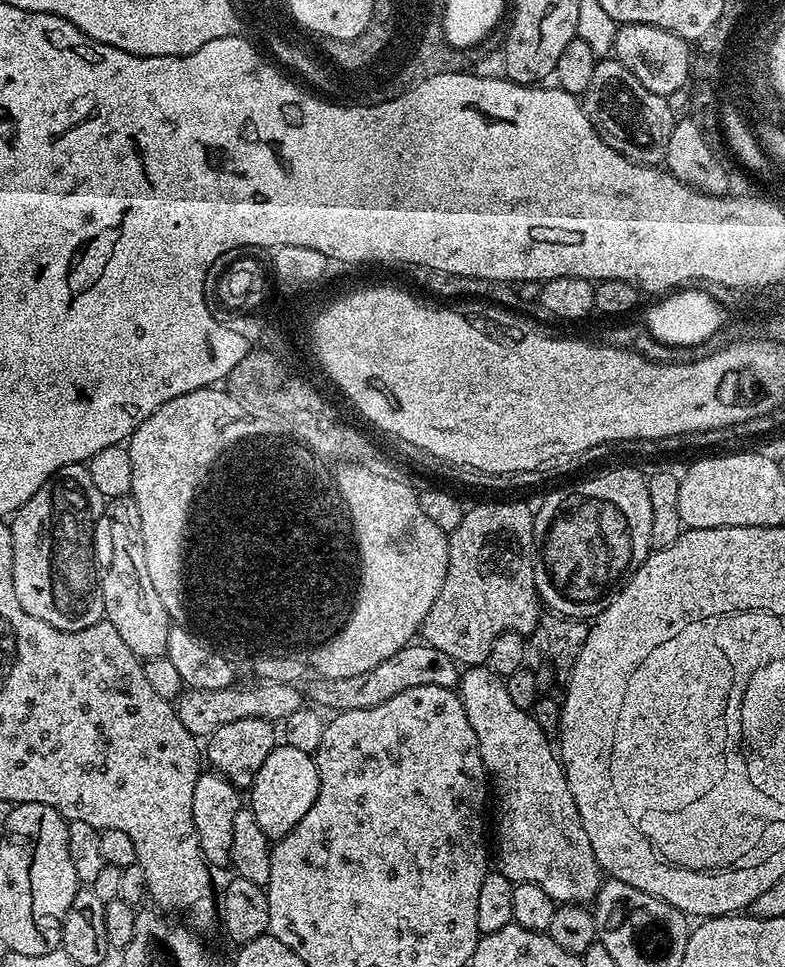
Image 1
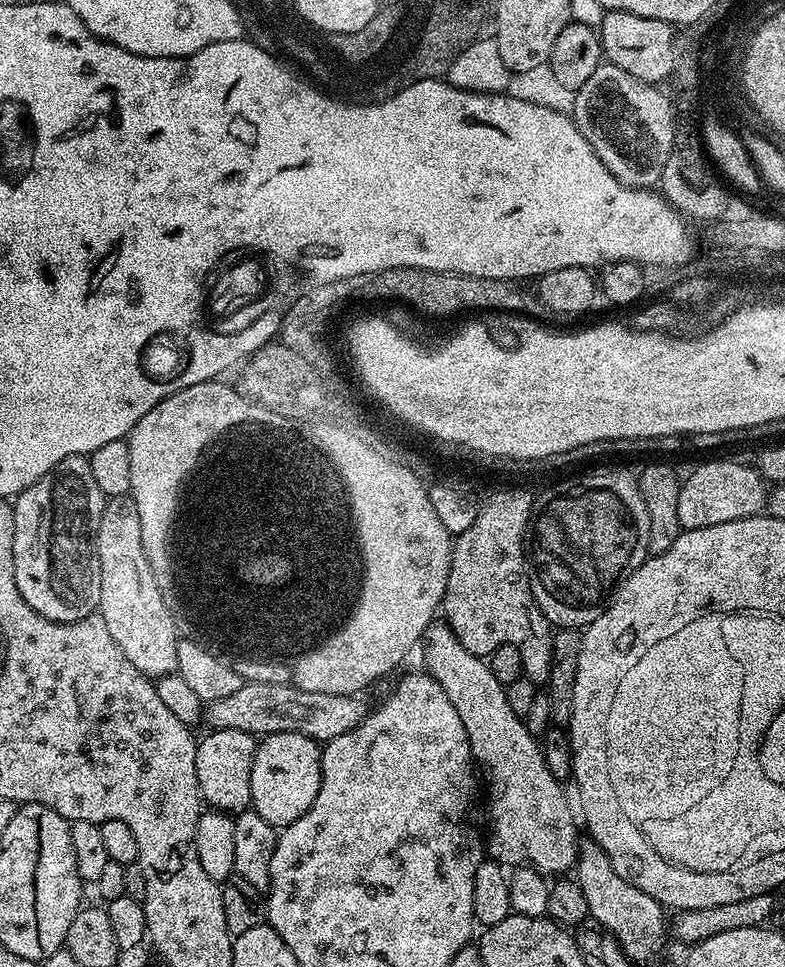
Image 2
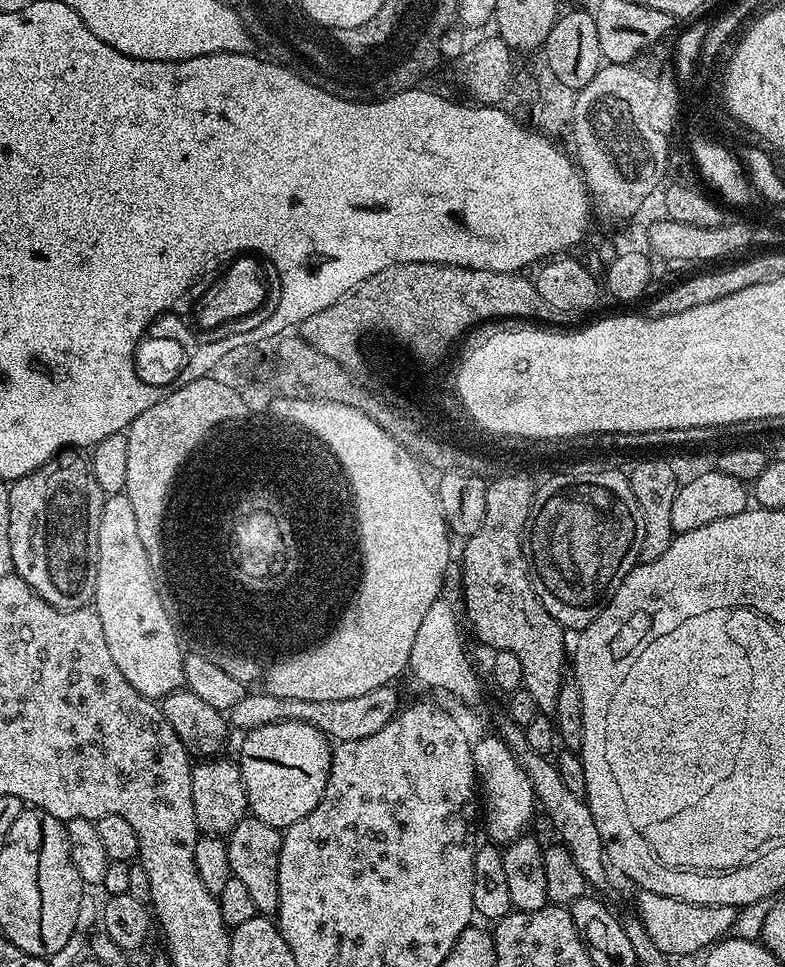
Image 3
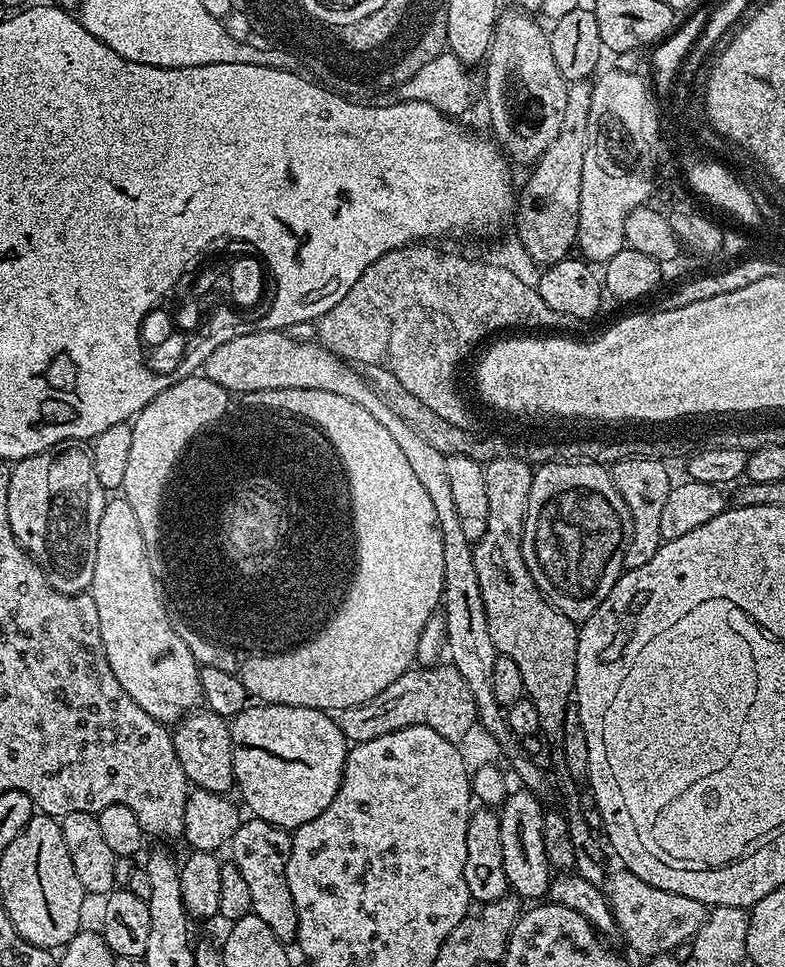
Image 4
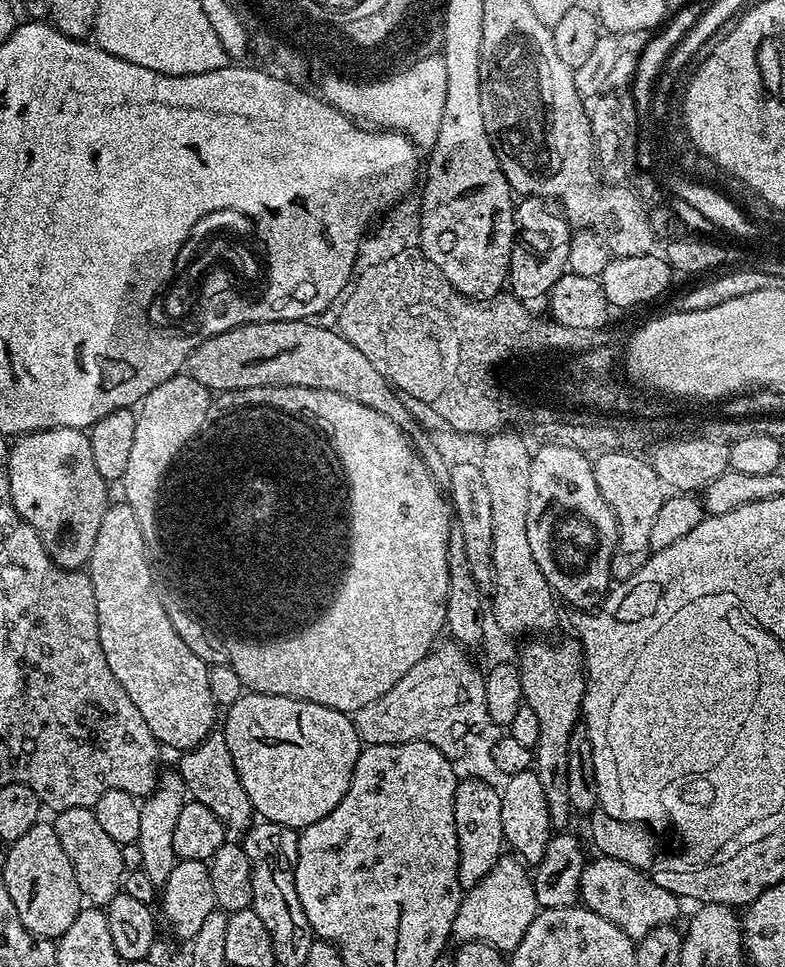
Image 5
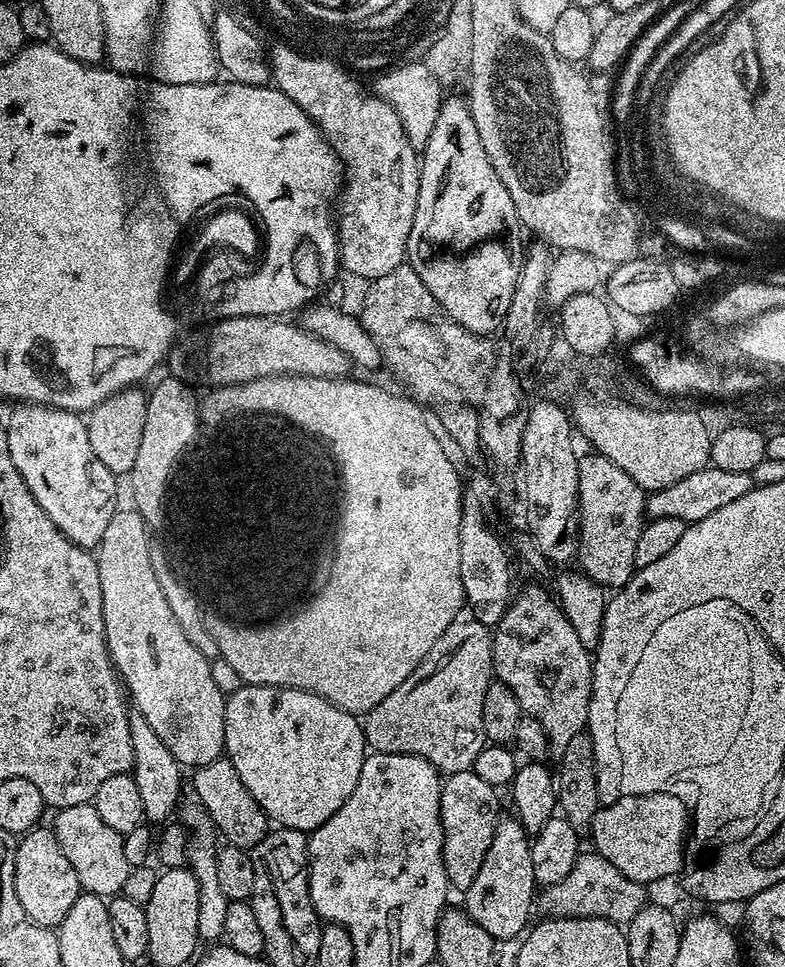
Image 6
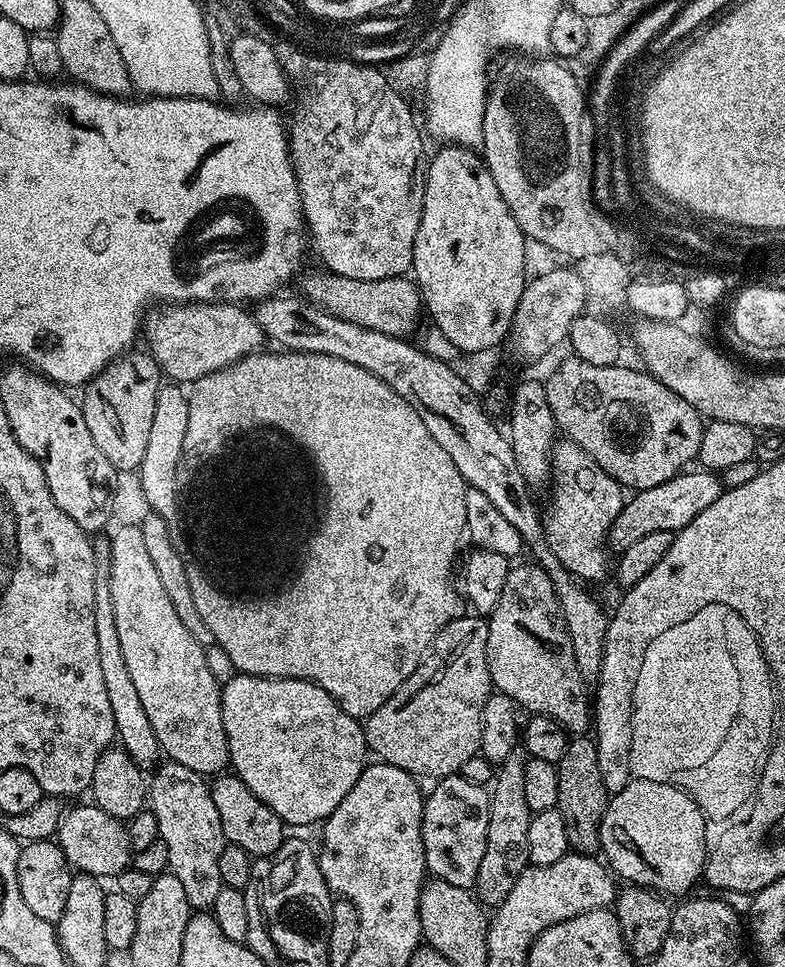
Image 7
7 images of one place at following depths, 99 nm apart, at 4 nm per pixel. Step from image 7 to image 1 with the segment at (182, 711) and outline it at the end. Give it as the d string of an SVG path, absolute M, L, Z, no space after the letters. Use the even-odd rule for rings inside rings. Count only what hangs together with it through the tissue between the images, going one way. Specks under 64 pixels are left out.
M131 494L114 498L106 504L108 540L112 543L112 557L108 560L108 581L102 584L104 614L114 630L122 634L122 642L130 646L134 655L141 658L163 657L170 621L166 607L150 582L150 569L146 567L146 546L142 542L142 517L138 502Z

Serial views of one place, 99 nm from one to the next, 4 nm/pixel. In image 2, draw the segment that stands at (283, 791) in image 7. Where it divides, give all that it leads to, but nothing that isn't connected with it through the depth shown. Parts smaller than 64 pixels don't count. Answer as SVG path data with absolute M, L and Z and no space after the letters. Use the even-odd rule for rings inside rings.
M274 732L265 735L263 739L257 743L256 753L252 755L252 769L250 770L250 790L252 791L252 808L262 818L266 818L266 822L270 822L272 827L279 830L285 828L288 824L294 823L298 818L302 818L302 814L306 814L306 810L310 810L310 806L314 802L314 798L318 794L318 786L320 785L320 753L321 745L315 740L311 740L308 736L303 736L297 732Z

